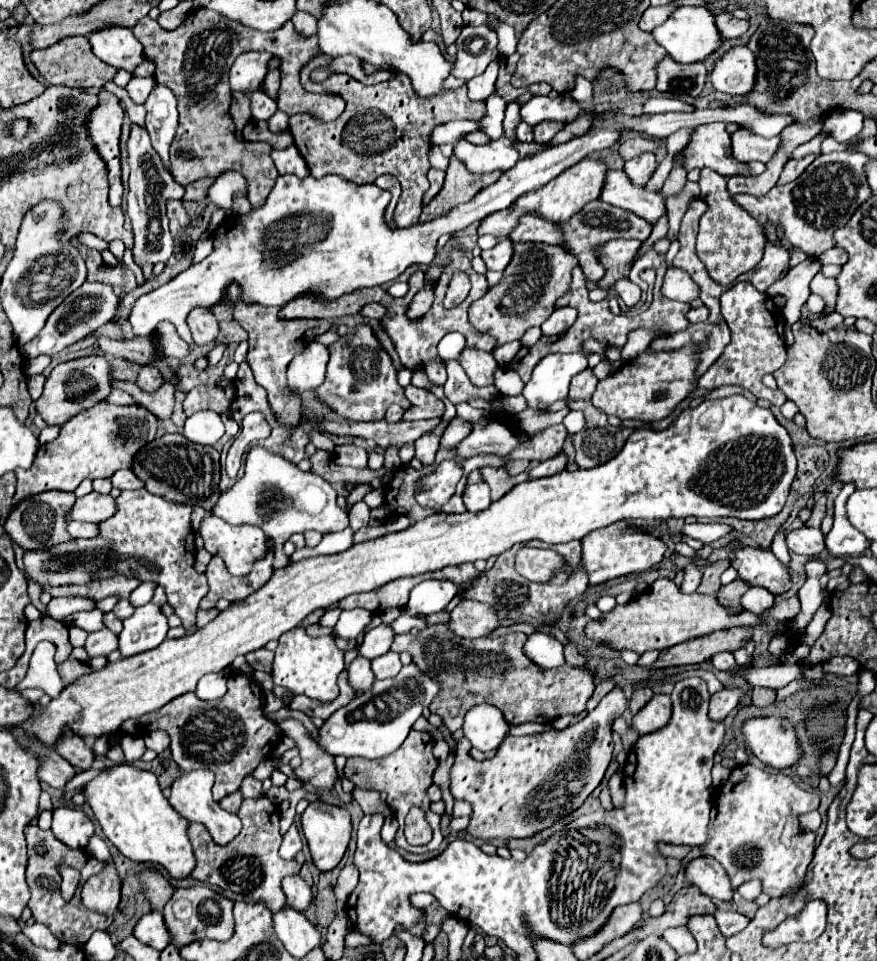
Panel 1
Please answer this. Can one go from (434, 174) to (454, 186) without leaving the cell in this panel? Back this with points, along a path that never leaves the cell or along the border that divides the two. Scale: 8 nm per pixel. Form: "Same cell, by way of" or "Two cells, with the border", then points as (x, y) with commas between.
Two cells, with the border (422, 206), (428, 205), (435, 198), (435, 195), (437, 195), (437, 193), (439, 193), (439, 191), (443, 188), (446, 177), (446, 171)

